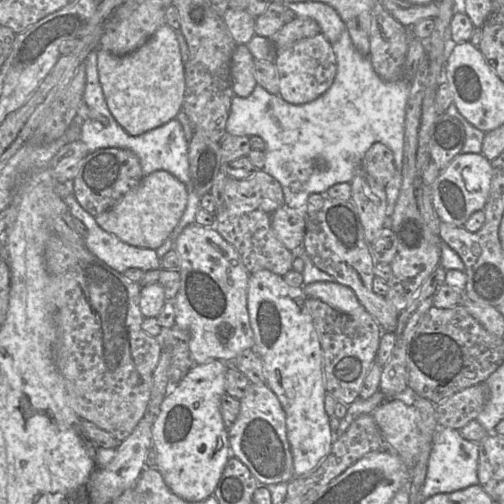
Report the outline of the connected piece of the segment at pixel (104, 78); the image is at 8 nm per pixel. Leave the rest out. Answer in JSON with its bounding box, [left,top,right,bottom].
[98,24,185,136]

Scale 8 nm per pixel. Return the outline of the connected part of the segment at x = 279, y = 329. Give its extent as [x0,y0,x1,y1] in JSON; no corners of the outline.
[247,269,333,477]

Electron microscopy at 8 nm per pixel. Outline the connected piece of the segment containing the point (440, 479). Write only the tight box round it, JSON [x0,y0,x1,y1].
[421,427,479,501]

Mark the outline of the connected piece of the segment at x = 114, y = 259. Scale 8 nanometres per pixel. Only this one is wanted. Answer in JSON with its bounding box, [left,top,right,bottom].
[64,194,162,273]

